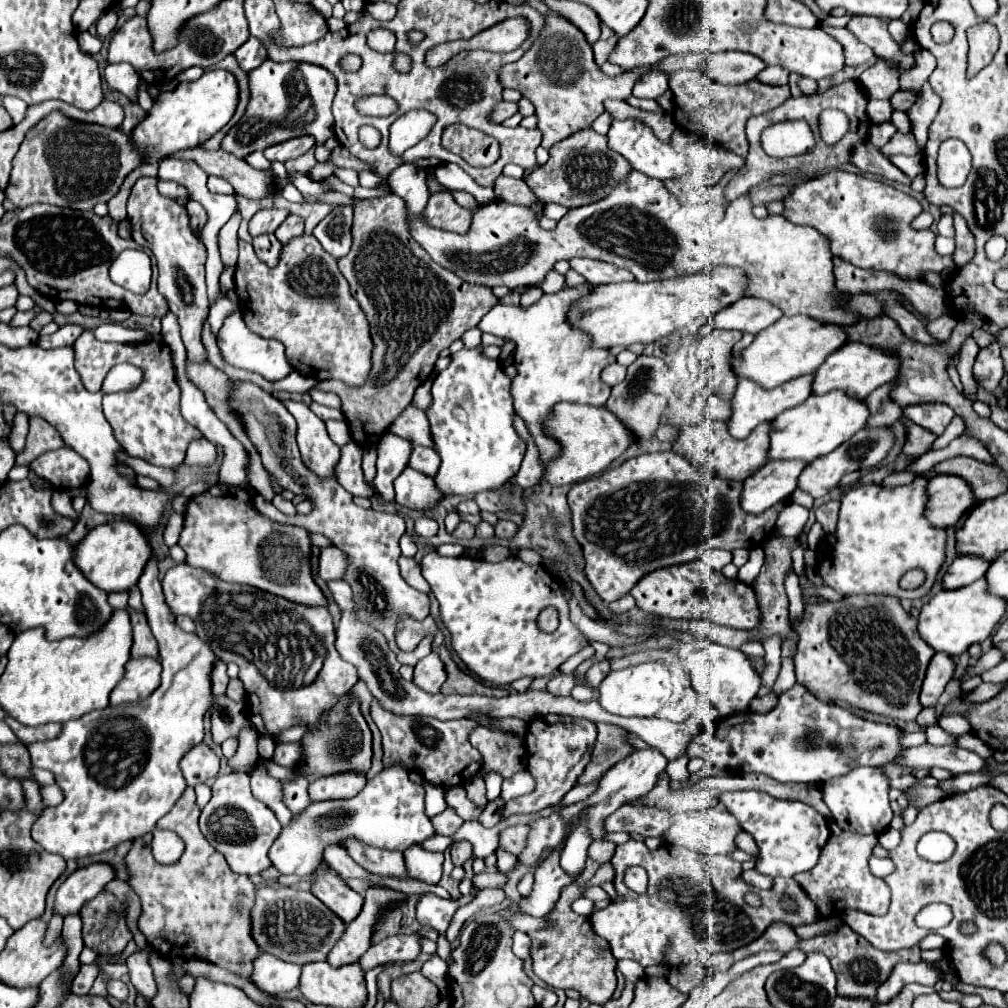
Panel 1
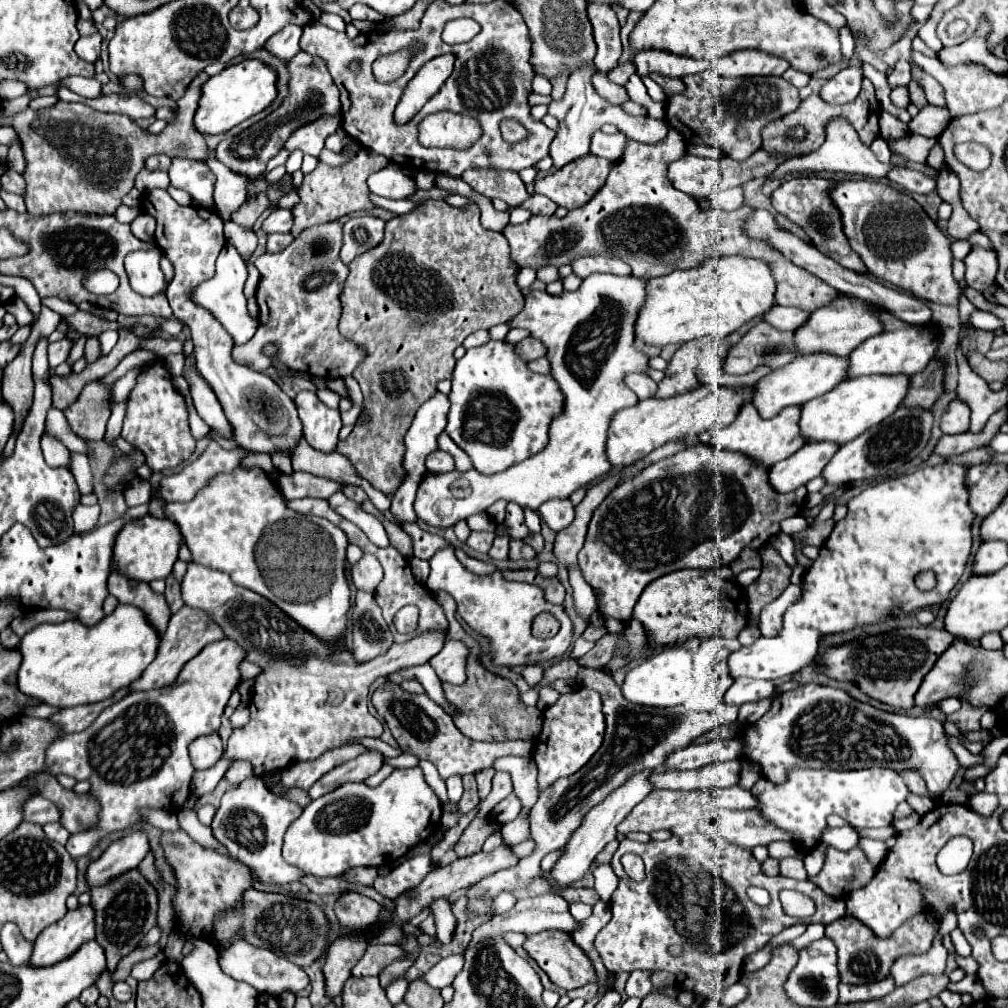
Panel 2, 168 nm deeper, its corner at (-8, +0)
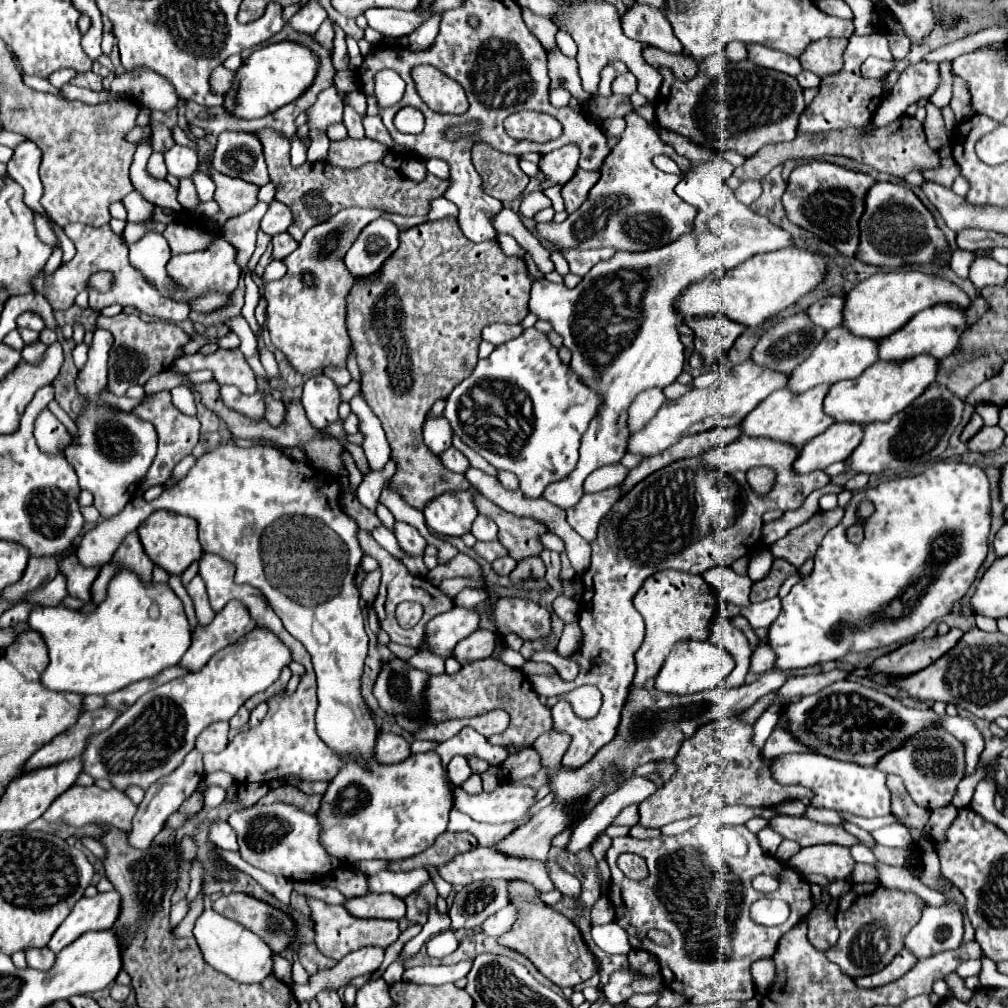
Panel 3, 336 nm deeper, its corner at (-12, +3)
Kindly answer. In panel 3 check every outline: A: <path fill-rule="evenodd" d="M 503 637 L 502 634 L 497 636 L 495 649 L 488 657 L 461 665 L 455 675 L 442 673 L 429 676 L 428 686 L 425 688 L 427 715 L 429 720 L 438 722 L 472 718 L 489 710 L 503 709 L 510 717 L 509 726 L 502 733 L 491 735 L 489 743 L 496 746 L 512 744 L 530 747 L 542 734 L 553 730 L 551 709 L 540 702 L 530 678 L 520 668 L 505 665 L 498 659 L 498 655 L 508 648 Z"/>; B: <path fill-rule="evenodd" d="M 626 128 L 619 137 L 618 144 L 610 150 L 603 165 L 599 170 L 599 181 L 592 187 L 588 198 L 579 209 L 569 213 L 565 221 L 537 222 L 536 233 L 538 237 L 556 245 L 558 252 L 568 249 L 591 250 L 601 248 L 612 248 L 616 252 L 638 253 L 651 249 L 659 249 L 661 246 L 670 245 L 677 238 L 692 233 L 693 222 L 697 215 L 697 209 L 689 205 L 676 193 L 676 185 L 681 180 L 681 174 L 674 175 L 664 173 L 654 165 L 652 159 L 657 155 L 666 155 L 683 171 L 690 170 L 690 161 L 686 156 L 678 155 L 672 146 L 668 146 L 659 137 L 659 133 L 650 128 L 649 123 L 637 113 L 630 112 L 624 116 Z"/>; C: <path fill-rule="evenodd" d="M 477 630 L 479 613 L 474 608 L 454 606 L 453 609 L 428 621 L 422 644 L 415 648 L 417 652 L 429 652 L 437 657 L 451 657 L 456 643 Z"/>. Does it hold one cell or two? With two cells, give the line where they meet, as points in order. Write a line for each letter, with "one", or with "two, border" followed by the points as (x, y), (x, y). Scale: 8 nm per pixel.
A: one
B: one
C: one

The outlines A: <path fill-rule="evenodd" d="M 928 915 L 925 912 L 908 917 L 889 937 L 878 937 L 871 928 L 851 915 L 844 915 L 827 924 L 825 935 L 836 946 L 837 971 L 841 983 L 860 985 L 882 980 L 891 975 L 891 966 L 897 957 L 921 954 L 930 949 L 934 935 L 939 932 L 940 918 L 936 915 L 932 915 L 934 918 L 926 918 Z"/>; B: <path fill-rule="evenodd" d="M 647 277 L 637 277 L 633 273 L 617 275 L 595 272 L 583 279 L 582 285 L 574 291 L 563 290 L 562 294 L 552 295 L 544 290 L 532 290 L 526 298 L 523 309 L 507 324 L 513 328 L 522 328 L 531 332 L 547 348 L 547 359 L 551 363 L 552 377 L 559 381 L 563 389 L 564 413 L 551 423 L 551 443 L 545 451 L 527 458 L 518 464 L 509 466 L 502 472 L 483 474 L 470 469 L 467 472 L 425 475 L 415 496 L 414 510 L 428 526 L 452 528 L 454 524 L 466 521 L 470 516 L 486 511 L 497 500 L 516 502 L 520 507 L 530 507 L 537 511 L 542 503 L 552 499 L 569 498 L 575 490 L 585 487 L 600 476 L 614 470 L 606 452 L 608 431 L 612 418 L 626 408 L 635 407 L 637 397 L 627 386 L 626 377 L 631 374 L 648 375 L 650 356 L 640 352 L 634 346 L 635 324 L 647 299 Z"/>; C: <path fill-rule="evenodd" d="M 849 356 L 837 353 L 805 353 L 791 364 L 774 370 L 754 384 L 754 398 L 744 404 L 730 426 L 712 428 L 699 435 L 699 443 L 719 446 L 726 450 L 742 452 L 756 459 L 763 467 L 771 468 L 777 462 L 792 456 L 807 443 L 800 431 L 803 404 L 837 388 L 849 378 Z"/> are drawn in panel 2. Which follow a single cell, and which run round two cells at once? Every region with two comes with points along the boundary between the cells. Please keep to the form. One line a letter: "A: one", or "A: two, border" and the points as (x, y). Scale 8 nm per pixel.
A: one
B: one
C: two, border (750, 403), (764, 418), (771, 417), (784, 407), (794, 404), (801, 405)

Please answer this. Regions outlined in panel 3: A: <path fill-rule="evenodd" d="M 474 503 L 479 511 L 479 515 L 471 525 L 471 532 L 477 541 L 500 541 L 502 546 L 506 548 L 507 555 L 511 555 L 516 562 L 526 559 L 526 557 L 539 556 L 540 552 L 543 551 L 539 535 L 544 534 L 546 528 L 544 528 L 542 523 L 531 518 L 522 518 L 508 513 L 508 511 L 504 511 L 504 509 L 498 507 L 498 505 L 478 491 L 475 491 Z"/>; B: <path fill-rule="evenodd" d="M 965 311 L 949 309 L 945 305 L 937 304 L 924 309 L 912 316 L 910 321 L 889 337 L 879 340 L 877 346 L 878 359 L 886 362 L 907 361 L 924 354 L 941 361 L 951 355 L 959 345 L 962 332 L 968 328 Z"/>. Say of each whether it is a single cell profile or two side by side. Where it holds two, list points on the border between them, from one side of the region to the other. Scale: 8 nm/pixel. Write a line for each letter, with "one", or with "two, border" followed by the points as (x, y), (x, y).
A: two, border (479, 514), (487, 516), (496, 525), (497, 539)
B: one

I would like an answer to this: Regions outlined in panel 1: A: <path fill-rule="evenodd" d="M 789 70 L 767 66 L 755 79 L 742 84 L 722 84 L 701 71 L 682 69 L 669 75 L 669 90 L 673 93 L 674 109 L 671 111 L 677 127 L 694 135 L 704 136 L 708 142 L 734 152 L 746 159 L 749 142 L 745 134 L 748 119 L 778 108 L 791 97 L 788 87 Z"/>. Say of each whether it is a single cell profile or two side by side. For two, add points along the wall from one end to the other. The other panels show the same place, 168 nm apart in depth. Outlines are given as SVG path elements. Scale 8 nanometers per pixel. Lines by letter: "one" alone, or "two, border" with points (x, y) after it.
A: two, border (755, 79), (757, 78), (764, 83), (787, 85)

